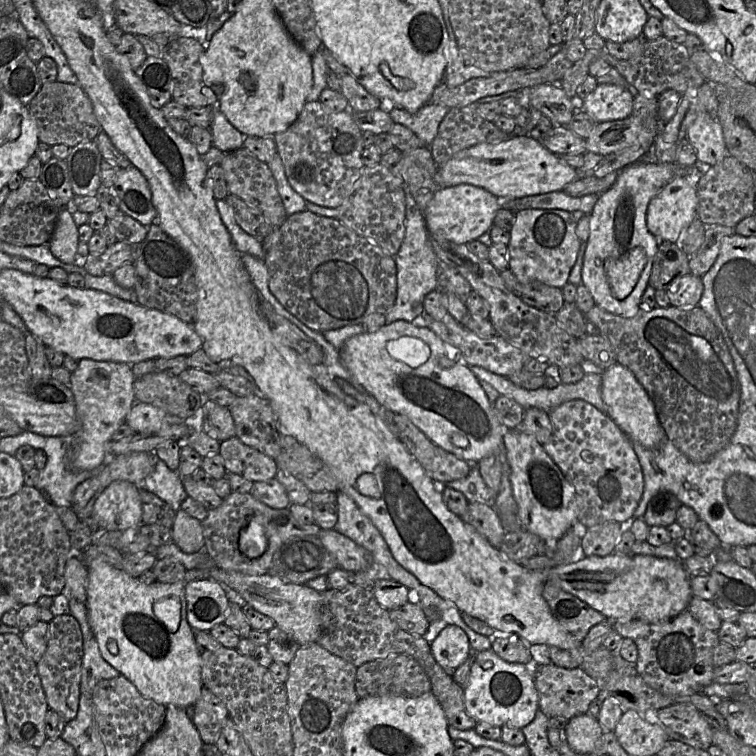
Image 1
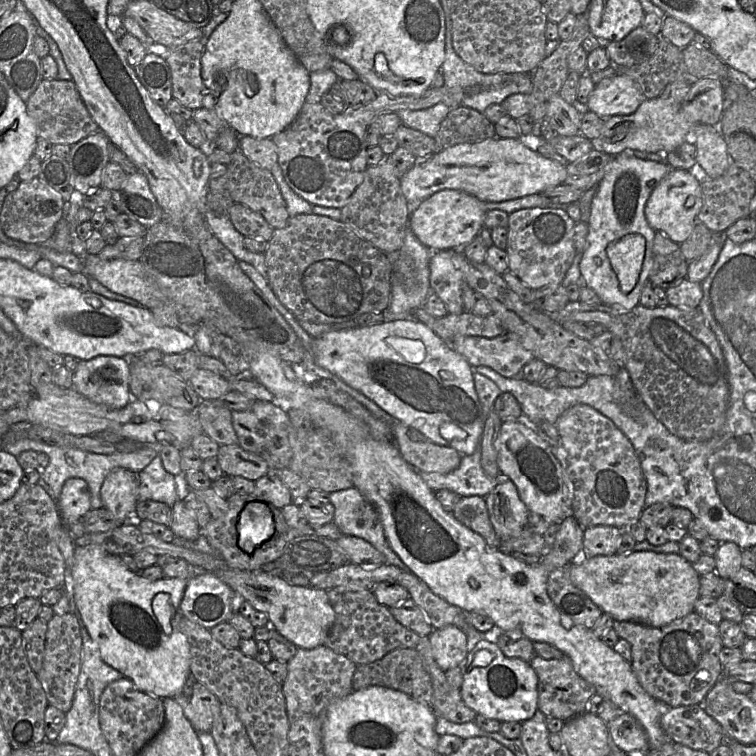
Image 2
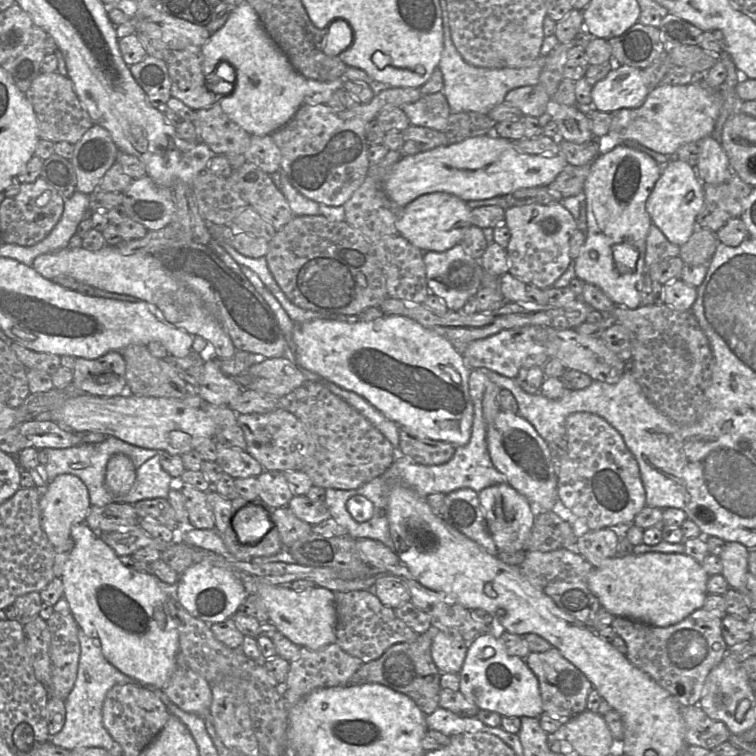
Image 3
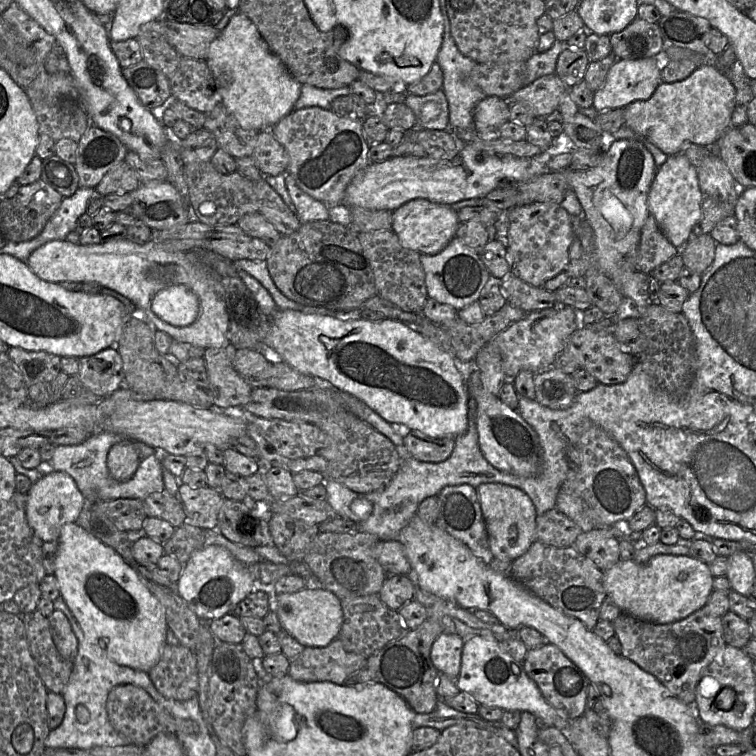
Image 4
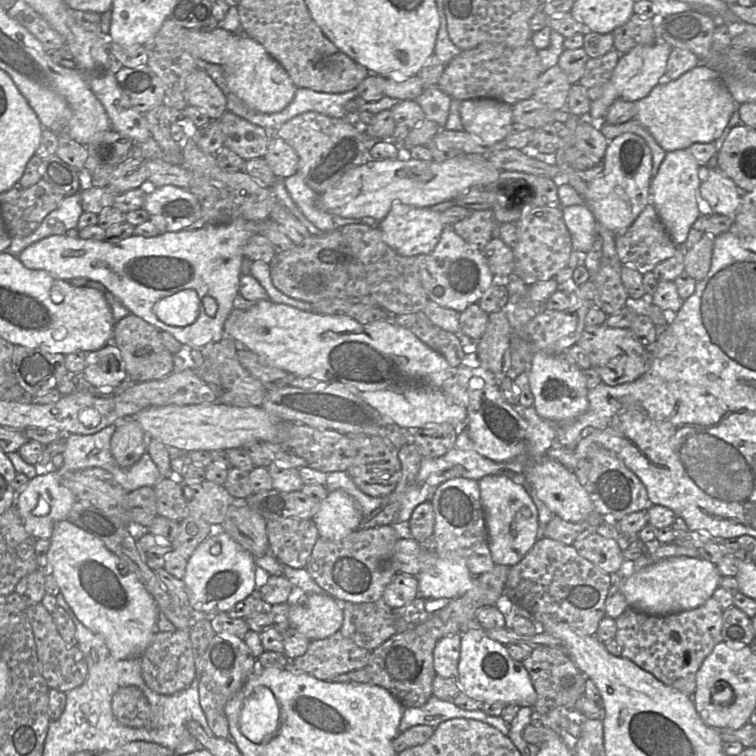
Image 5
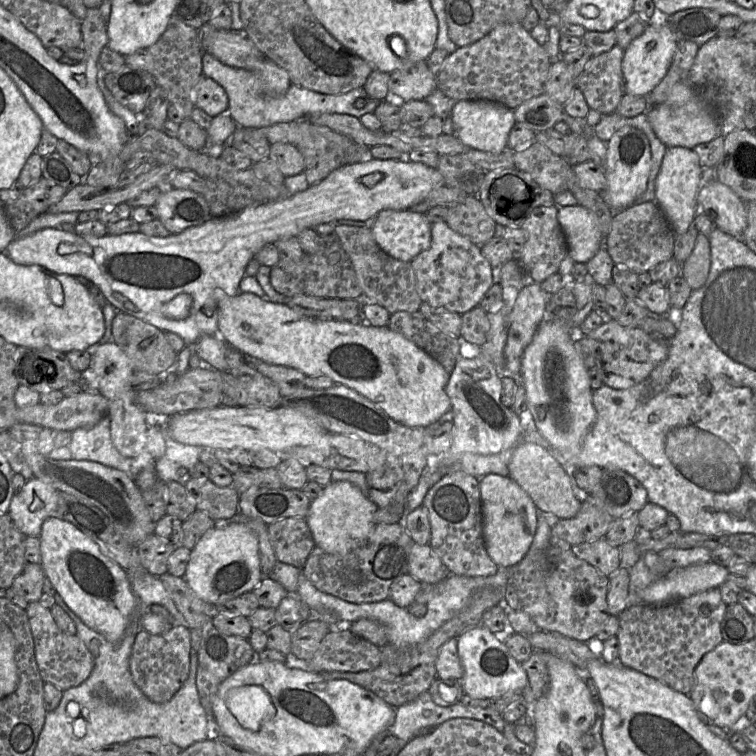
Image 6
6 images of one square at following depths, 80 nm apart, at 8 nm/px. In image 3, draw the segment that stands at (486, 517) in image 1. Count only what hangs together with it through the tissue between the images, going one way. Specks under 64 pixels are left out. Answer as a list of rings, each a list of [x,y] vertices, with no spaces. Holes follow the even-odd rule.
[[[463,488],[445,495],[441,517],[488,554],[497,556],[500,552],[489,532],[478,493],[474,490]]]

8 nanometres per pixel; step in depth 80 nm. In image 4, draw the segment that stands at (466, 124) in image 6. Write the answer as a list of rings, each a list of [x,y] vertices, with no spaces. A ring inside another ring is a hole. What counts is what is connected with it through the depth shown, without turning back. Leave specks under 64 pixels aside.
[[[488,96],[481,100],[473,110],[474,130],[482,139],[497,136],[501,125],[509,121],[509,103],[497,96]]]

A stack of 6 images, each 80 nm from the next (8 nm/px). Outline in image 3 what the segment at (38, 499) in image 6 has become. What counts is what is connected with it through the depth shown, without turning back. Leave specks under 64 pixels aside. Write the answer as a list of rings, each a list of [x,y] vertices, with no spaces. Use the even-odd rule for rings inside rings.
[[[60,474],[44,489],[39,500],[41,526],[51,545],[56,548],[63,545],[71,537],[71,528],[85,521],[91,507],[89,493],[83,481],[72,474]]]

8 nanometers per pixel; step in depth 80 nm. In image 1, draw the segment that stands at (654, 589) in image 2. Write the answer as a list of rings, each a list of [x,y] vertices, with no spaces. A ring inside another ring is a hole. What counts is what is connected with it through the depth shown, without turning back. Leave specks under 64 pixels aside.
[[[618,554],[583,556],[577,562],[552,567],[547,572],[547,581],[558,585],[564,591],[578,597],[591,608],[612,621],[642,620],[658,623],[669,620],[686,610],[692,592],[690,576],[680,559],[659,558],[639,554]]]

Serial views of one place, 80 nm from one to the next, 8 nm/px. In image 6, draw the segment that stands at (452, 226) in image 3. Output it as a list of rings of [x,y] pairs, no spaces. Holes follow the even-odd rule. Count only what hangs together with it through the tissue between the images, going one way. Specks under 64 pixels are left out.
[[[383,210],[373,219],[371,231],[379,247],[391,257],[411,262],[431,245],[431,222],[425,214],[410,210]]]

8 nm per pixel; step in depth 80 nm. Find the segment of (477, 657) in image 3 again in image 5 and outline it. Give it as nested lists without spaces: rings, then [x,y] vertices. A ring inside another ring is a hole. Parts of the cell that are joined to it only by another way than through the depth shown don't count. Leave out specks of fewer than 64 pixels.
[[[470,629],[461,635],[458,684],[461,692],[482,703],[503,702],[533,707],[537,694],[521,661],[514,660],[506,646],[489,638],[484,629]],[[555,707],[541,715],[543,726],[554,730],[570,749],[575,749],[580,737],[583,717],[578,711],[566,707]]]

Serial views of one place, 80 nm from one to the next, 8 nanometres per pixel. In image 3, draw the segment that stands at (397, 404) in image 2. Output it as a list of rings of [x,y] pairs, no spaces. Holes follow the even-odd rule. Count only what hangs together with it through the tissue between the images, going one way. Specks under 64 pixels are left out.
[[[398,315],[355,323],[314,319],[296,324],[292,341],[298,367],[356,393],[399,427],[412,429],[431,440],[450,443],[455,448],[469,442],[474,414],[468,384],[471,368],[452,344],[434,331]]]

